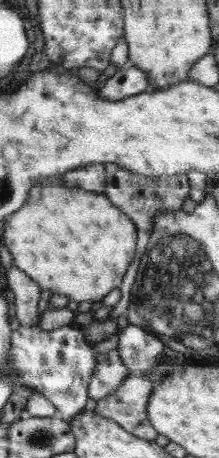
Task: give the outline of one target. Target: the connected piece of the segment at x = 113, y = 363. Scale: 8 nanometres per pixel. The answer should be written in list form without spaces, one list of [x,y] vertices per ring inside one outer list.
[[[118,349],[98,353],[98,366],[89,384],[89,396],[96,401],[113,394],[129,376],[128,368],[120,359]]]

